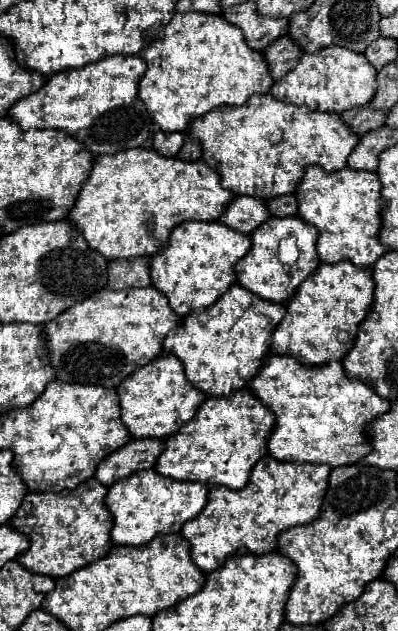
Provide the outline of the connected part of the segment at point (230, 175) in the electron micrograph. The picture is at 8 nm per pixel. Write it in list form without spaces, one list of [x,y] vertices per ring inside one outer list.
[[[251,95],[243,105],[225,105],[215,111],[195,117],[187,129],[189,137],[197,139],[203,149],[203,159],[219,173],[221,187],[235,195],[251,195],[257,199],[273,199],[293,193],[303,177],[307,165],[321,165],[327,173],[339,171],[347,165],[347,157],[357,145],[359,137],[343,125],[337,113],[317,113],[305,105],[287,105],[267,95]]]

